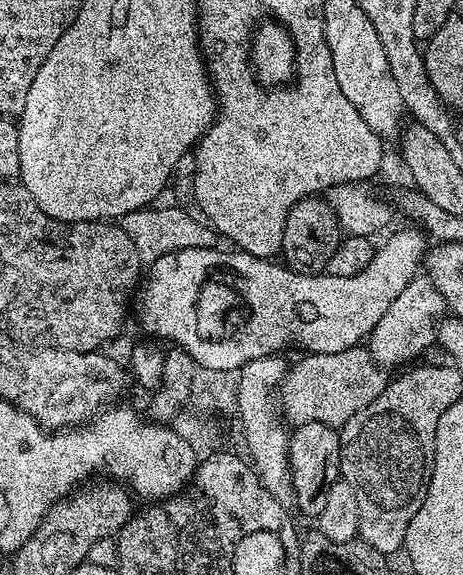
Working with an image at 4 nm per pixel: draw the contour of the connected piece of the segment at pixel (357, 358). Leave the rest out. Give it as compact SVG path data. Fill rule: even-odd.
M366 346L349 348L340 354L306 354L298 359L302 360L287 367L280 385L280 411L294 426L308 422L346 424L368 402L376 402L388 383L387 369L374 361Z

